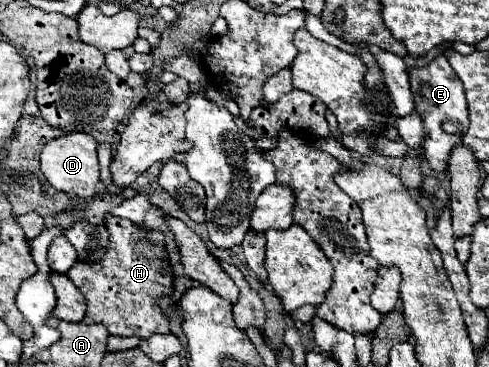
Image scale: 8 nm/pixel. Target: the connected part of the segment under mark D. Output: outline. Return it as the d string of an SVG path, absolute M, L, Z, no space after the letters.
M73 131L61 137L51 139L41 149L41 171L45 179L59 191L65 191L69 195L89 199L99 189L99 159L97 159L97 141L89 133Z

